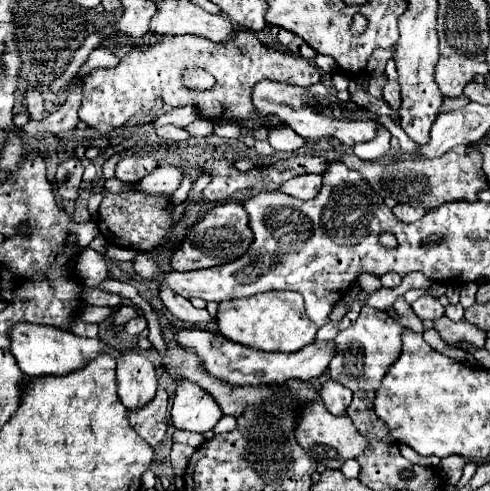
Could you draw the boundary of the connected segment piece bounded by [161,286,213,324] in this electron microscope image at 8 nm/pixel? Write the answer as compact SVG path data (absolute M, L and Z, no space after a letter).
M161 286L161 300L165 304L165 308L179 320L189 322L189 324L205 324L205 322L213 322L213 316L207 310L197 310L187 298L175 294L171 288Z

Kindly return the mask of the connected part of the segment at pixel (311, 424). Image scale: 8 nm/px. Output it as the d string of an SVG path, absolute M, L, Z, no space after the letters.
M315 400L315 404L307 404L307 408L299 412L299 424L295 430L295 438L299 440L299 446L313 460L325 464L327 468L341 468L341 464L347 458L357 458L367 446L367 440L363 440L363 436L355 430L351 420L347 416L329 414L321 400Z

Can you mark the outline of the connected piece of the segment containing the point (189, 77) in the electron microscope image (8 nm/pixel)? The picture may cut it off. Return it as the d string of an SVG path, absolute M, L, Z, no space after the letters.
M191 68L183 70L183 86L191 90L205 90L213 86L213 76L205 72L203 68Z

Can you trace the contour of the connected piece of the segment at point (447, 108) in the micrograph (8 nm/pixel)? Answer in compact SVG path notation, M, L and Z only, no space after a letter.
M443 96L443 108L441 108L441 112L451 112L451 110L457 110L457 108L463 108L465 104L469 104L467 96L459 96L459 100Z

